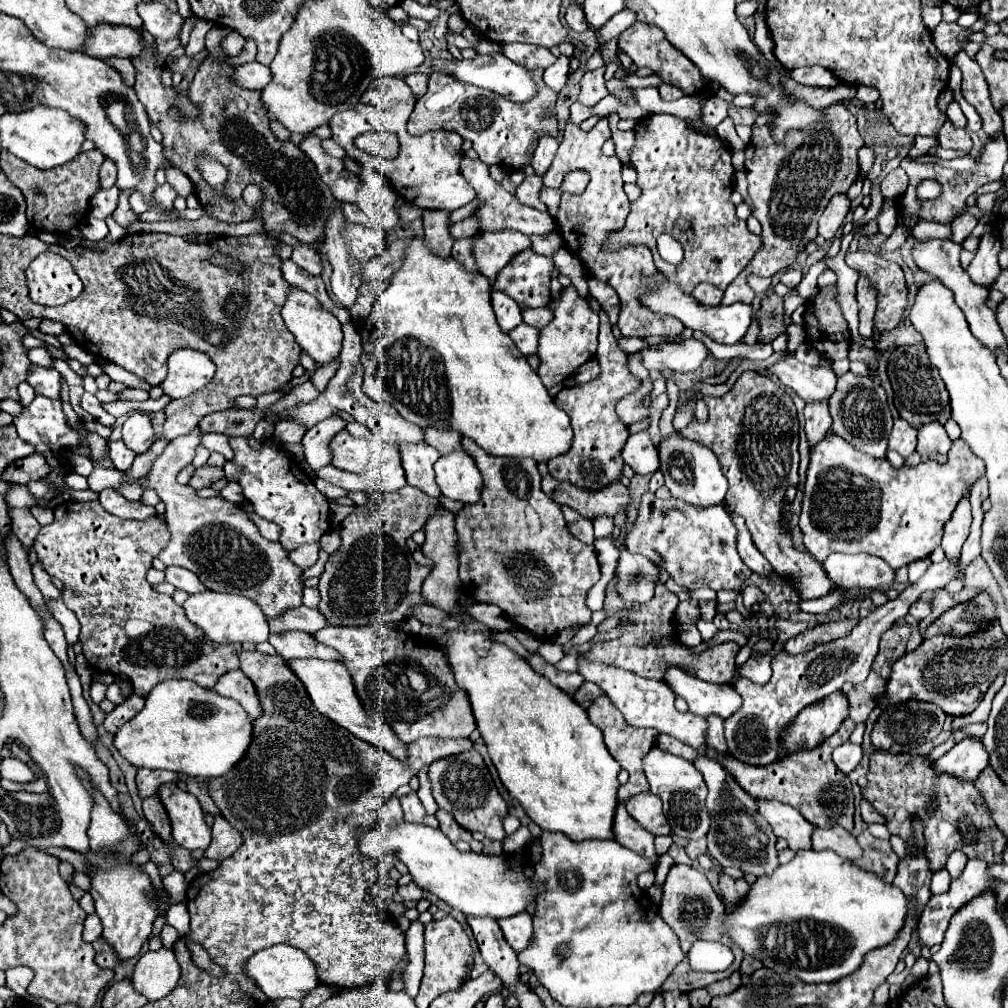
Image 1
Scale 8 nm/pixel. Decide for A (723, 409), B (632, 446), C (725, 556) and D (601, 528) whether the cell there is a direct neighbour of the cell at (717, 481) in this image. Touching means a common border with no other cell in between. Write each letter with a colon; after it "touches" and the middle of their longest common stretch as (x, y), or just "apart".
A: touches (715, 456)
B: touches (658, 457)
C: touches (695, 504)
D: apart

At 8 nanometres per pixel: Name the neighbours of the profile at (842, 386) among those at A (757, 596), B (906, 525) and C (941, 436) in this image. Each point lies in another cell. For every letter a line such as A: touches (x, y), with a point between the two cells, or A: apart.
A: apart
B: touches (855, 448)
C: apart

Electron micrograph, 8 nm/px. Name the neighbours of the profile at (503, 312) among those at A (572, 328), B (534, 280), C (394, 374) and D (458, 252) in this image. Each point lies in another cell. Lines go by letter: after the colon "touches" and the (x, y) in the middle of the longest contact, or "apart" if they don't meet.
A: apart
B: touches (507, 296)
C: touches (494, 314)
D: apart

